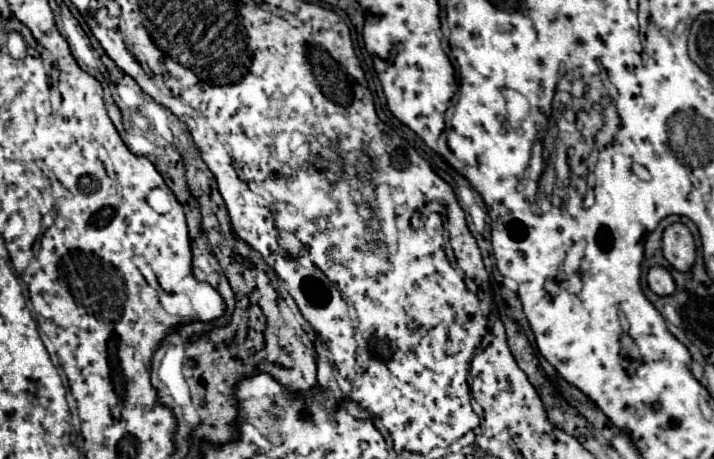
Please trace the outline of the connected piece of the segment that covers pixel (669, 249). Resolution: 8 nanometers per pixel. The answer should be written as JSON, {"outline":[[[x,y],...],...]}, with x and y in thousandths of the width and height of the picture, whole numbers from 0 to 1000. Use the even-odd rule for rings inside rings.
{"outline":[[[952,484],[936,492],[927,510],[927,549],[950,593],[964,593],[975,562],[975,536],[966,501]]]}

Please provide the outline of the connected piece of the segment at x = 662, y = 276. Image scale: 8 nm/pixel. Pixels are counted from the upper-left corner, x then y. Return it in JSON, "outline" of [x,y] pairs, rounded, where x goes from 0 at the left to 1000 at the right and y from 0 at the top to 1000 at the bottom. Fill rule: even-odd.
{"outline":[[[916,580],[908,593],[908,623],[913,636],[919,636],[922,645],[936,645],[944,636],[944,610],[938,601],[938,593],[927,580]]]}

